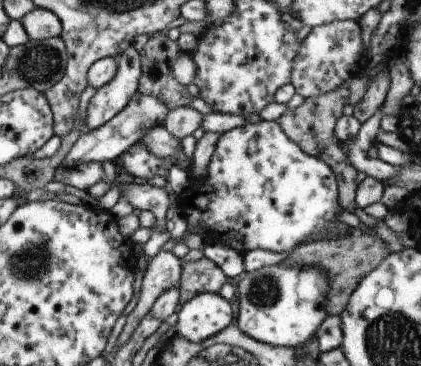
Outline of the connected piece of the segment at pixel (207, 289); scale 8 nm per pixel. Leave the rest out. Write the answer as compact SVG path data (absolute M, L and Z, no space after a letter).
M205 258L180 264L179 306L201 293L217 293L226 276Z

